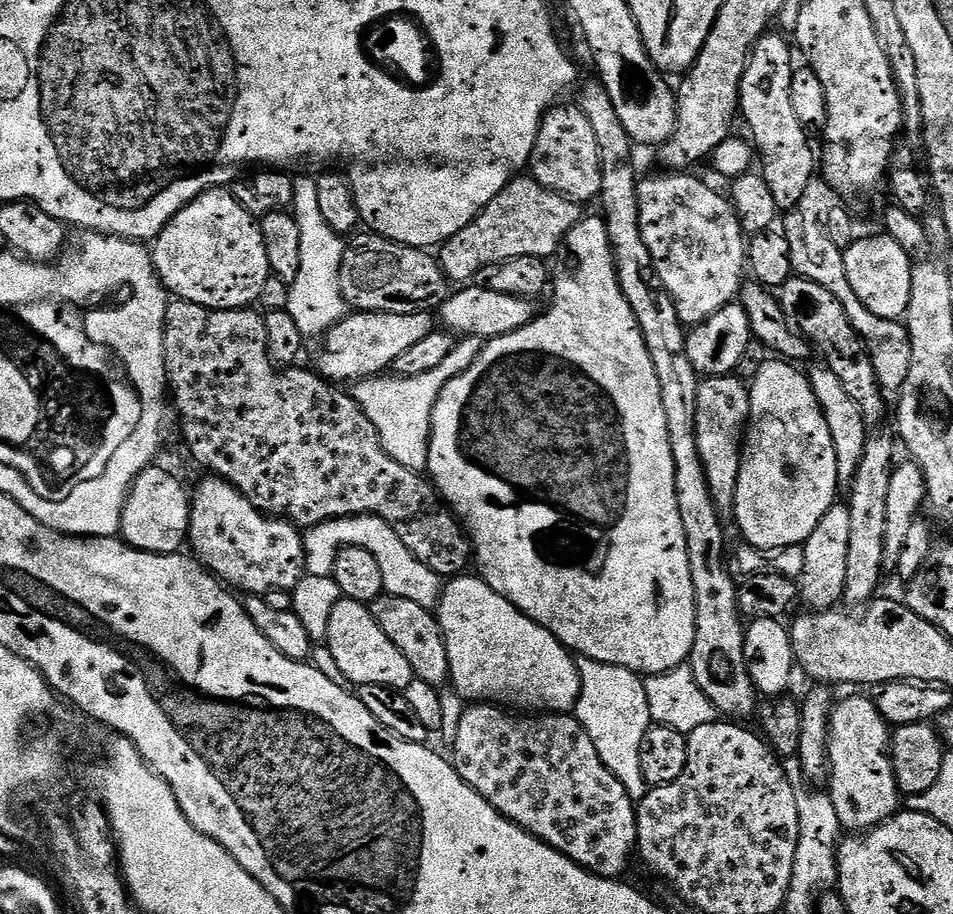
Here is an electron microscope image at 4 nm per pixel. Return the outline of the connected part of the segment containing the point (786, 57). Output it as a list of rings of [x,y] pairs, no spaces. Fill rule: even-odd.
[[[769,34],[752,47],[752,57],[740,83],[739,110],[742,120],[752,131],[750,140],[758,153],[758,164],[761,164],[759,167],[766,178],[766,186],[770,186],[776,207],[784,214],[804,204],[802,202],[812,184],[812,175],[818,172],[818,156],[812,153],[812,144],[808,141],[809,129],[798,118],[790,98],[794,48],[789,41],[788,44],[782,37]]]

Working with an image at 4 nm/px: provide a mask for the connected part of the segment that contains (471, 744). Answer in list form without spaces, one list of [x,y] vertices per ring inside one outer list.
[[[476,702],[465,707],[462,722],[458,722],[458,734],[451,740],[450,748],[452,748],[452,756],[450,755],[452,767],[483,800],[490,802],[490,806],[494,806],[494,810],[498,810],[498,814],[502,814],[510,822],[517,824],[523,832],[529,832],[543,844],[549,844],[554,850],[558,850],[566,858],[570,858],[578,866],[586,869],[587,872],[594,873],[595,876],[615,880],[625,875],[623,872],[627,870],[628,863],[631,862],[632,856],[634,860],[638,852],[636,846],[636,835],[638,834],[638,826],[636,825],[637,805],[630,798],[626,786],[622,786],[622,782],[618,782],[616,775],[604,765],[602,758],[598,758],[598,750],[594,746],[594,741],[591,740],[590,734],[586,734],[586,730],[575,715],[517,714],[515,711],[505,710],[494,704]]]

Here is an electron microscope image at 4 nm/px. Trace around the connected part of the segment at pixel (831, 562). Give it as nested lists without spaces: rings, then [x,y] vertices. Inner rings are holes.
[[[837,502],[822,514],[814,534],[803,545],[805,565],[798,577],[798,596],[808,610],[832,610],[844,600],[846,586],[846,553],[850,546],[850,510],[847,503]]]

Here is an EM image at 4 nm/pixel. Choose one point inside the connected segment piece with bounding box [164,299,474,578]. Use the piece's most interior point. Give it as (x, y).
(298, 448)

